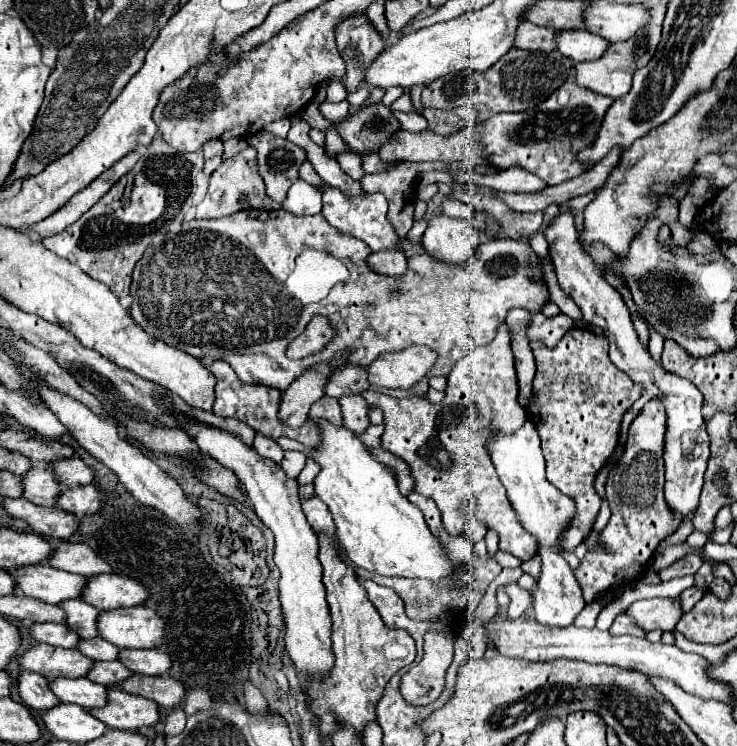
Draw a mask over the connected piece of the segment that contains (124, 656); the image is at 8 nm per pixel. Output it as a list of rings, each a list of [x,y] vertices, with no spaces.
[[[122,650],[120,662],[142,676],[164,676],[172,668],[170,656],[164,650]]]

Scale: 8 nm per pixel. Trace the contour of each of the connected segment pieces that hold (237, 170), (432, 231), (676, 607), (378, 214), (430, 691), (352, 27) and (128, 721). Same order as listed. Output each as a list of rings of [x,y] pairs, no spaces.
[[[252,146],[244,148],[242,152],[238,152],[236,156],[224,160],[210,176],[210,186],[208,192],[204,196],[204,200],[196,206],[196,218],[224,218],[228,214],[234,214],[238,210],[266,210],[266,212],[274,212],[274,210],[282,210],[282,204],[274,202],[272,198],[268,198],[266,190],[264,190],[264,182],[258,174],[258,164],[256,164],[256,150]]]
[[[440,214],[428,222],[428,228],[426,228],[424,238],[422,238],[424,252],[430,254],[434,260],[444,262],[444,264],[462,264],[466,258],[470,258],[474,254],[478,244],[480,244],[480,232],[476,228],[472,228],[470,222],[454,220],[454,218],[448,218],[444,214]]]
[[[672,598],[638,600],[626,612],[646,632],[656,630],[656,628],[660,628],[660,630],[674,630],[676,628],[676,622],[684,614],[680,600],[672,600]]]
[[[324,186],[322,200],[324,200],[324,206],[322,206],[320,214],[328,220],[330,226],[338,228],[342,234],[350,234],[350,236],[364,240],[374,252],[378,252],[382,248],[392,248],[394,244],[398,244],[398,236],[386,218],[388,202],[386,202],[384,194],[368,194],[364,198],[346,198],[340,190],[336,190],[332,186]]]
[[[444,634],[424,636],[424,655],[420,664],[402,676],[402,694],[415,706],[434,702],[444,690],[444,676],[452,662],[454,646]]]
[[[354,14],[336,26],[338,52],[346,62],[346,90],[356,90],[364,80],[364,70],[372,58],[384,50],[386,42],[380,32],[370,24],[366,14]]]
[[[118,688],[108,690],[108,704],[104,708],[96,708],[90,712],[108,728],[116,730],[140,730],[144,726],[156,726],[160,722],[156,702]]]

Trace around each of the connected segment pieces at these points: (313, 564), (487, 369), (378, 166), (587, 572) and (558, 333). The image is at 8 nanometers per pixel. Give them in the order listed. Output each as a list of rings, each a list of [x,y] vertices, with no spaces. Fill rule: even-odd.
[[[176,414],[180,424],[188,428],[188,434],[200,442],[200,452],[214,458],[224,468],[232,470],[242,488],[246,490],[248,502],[254,506],[258,518],[274,532],[276,552],[274,562],[280,568],[280,604],[286,620],[286,652],[294,660],[296,670],[302,678],[310,678],[312,674],[324,676],[326,670],[334,664],[332,646],[330,646],[330,610],[326,604],[324,584],[322,584],[322,566],[318,562],[318,538],[308,526],[308,520],[300,508],[298,500],[298,484],[288,478],[284,470],[260,456],[252,446],[240,442],[236,434],[228,434],[226,430],[216,430],[214,426],[200,426],[200,422],[192,422],[188,414]]]
[[[506,324],[498,328],[496,338],[488,346],[472,350],[456,362],[448,376],[442,402],[430,404],[426,396],[400,400],[374,390],[364,390],[362,398],[384,410],[386,430],[382,434],[382,446],[410,466],[416,492],[436,502],[448,534],[462,534],[466,518],[460,512],[460,502],[474,500],[474,518],[500,534],[500,550],[522,560],[534,554],[536,540],[520,526],[490,456],[484,452],[488,430],[514,432],[526,422],[526,410],[518,404],[518,376]]]
[[[368,154],[368,156],[364,156],[364,158],[362,158],[362,162],[364,162],[364,170],[366,170],[366,174],[382,172],[388,167],[388,164],[382,162],[376,154]]]
[[[648,401],[630,426],[626,450],[618,462],[618,468],[608,476],[606,498],[610,502],[612,516],[600,532],[600,548],[587,552],[580,566],[574,570],[586,602],[596,600],[610,588],[636,582],[644,574],[656,546],[681,523],[681,515],[670,512],[664,502],[665,432],[666,414],[662,402]]]
[[[542,312],[532,314],[532,322],[528,326],[528,340],[542,340],[542,338],[552,338],[552,344],[556,342],[570,330],[574,328],[574,322],[566,314],[558,314],[556,318],[546,318]]]

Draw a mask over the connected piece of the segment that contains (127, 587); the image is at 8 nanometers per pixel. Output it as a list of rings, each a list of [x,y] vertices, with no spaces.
[[[100,574],[88,580],[82,600],[100,610],[144,606],[150,600],[150,590],[138,580],[118,574]]]

